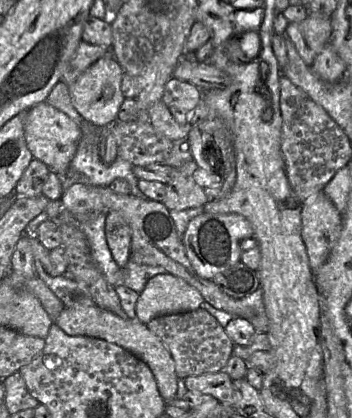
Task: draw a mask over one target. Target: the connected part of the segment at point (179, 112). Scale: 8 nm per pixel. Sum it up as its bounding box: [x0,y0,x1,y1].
[161,76,202,125]

